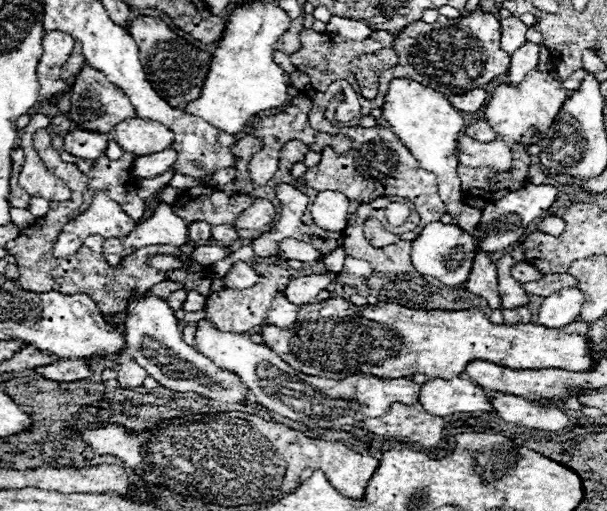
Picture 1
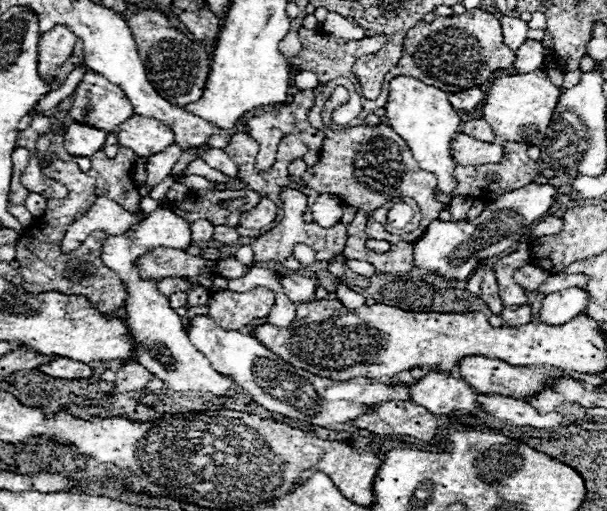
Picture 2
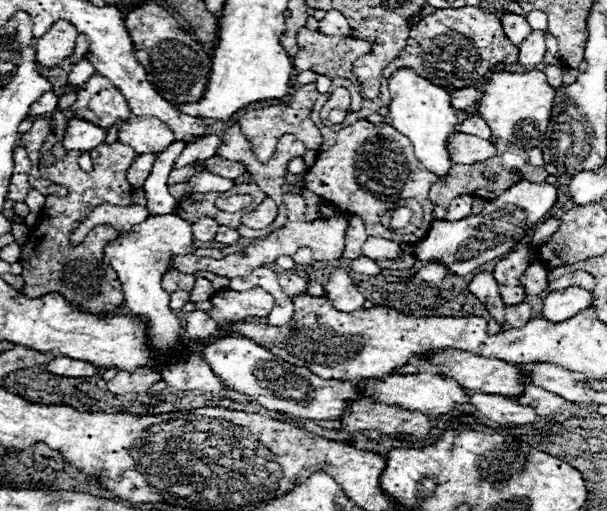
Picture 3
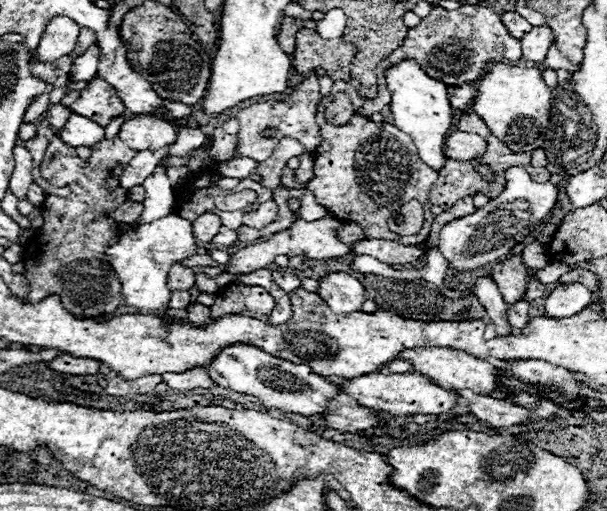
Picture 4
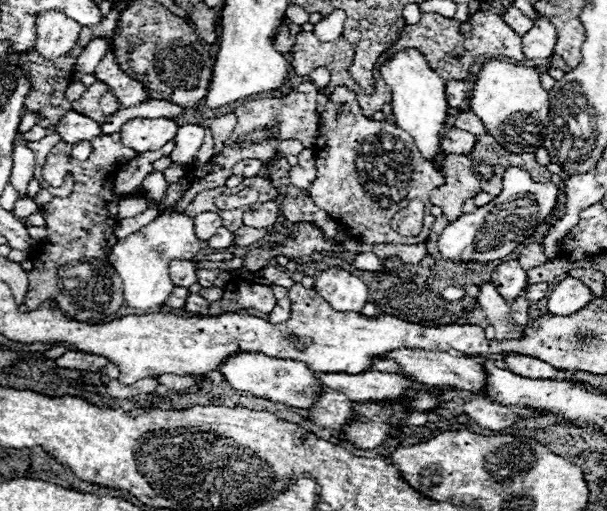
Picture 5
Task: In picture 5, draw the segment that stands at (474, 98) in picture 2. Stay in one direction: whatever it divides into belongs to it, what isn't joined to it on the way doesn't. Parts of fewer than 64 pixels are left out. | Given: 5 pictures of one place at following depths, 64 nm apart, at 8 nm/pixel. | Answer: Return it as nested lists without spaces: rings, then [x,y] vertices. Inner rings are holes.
[[[446,82],[446,100],[448,106],[458,108],[470,98],[470,88],[466,82]]]

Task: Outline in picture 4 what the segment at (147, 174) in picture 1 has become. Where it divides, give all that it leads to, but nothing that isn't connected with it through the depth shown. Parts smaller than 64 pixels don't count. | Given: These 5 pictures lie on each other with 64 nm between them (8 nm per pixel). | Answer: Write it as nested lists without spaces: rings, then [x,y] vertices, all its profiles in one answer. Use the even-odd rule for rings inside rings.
[[[180,130],[178,140],[168,150],[168,156],[186,156],[190,150],[200,148],[204,140],[206,136],[202,130]],[[158,165],[155,171],[144,180],[144,190],[146,190],[146,200],[144,200],[144,214],[140,218],[140,222],[124,228],[126,230],[134,230],[136,226],[156,220],[160,216],[166,216],[170,212],[174,212],[176,205],[176,196],[170,181],[166,175],[166,167]]]

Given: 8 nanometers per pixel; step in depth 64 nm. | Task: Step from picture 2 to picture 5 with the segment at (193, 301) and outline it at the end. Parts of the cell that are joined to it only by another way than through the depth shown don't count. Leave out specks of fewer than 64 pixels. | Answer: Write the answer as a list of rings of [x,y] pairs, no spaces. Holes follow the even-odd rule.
[[[196,270],[198,284],[200,284],[202,288],[212,288],[218,274],[220,274],[220,272],[214,272],[214,270]]]

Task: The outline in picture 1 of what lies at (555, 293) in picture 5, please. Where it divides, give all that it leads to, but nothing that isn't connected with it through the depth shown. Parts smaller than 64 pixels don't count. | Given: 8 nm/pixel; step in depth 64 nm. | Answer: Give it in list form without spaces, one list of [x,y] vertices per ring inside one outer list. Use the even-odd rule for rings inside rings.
[[[578,288],[558,290],[544,298],[538,312],[538,324],[546,328],[564,328],[578,320],[582,304],[584,294]]]

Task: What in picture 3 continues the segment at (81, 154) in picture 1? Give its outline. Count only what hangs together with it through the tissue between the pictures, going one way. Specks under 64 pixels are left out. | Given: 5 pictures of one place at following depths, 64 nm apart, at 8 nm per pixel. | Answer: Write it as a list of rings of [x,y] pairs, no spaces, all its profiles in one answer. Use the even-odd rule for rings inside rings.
[[[72,118],[66,126],[62,144],[66,150],[90,152],[98,144],[102,144],[104,138],[106,138],[106,130],[100,130],[98,126],[92,126],[90,122],[80,122],[78,118]]]

